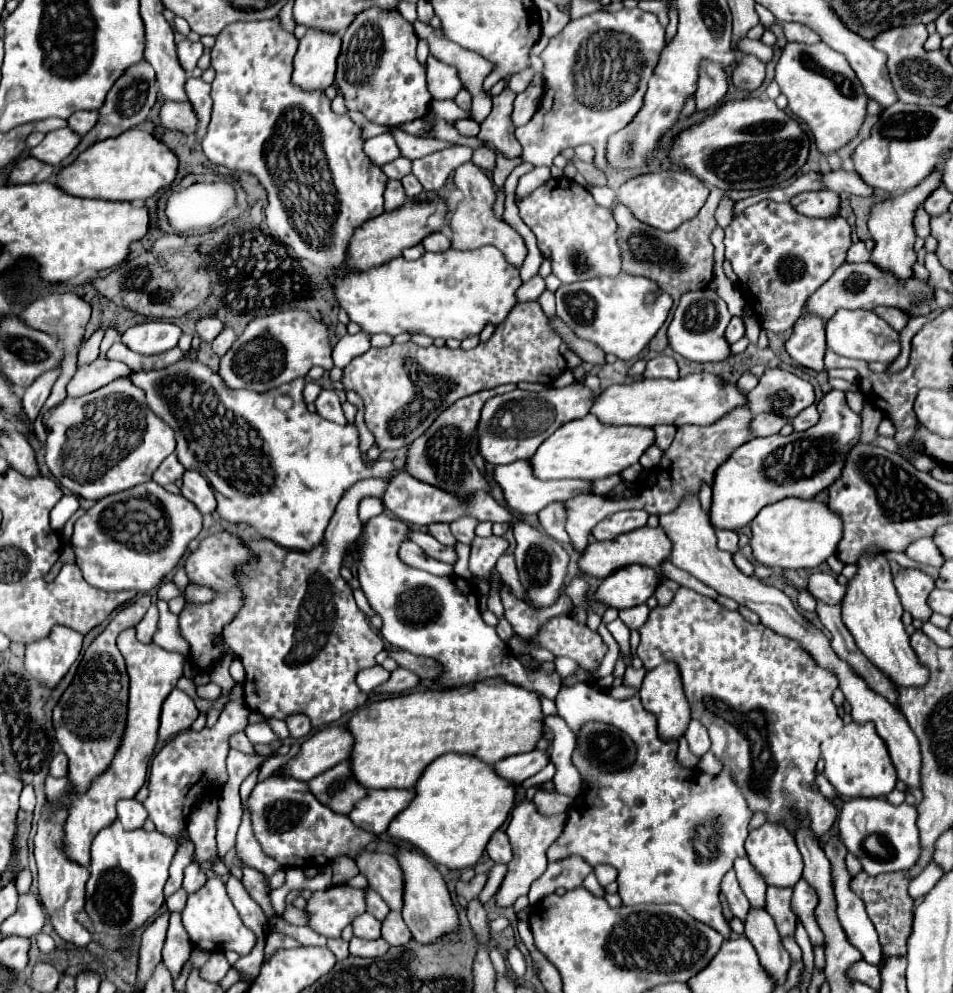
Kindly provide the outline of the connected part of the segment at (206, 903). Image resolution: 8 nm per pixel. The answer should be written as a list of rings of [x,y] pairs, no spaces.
[[[219,877],[207,879],[203,889],[191,893],[181,915],[183,915],[183,925],[195,947],[199,945],[201,949],[207,951],[235,951],[239,955],[245,955],[251,953],[251,949],[257,943],[255,933],[243,925],[237,909],[233,907],[225,891],[225,883]]]

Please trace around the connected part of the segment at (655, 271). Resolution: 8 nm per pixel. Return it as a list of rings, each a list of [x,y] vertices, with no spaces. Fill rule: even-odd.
[[[711,187],[709,199],[703,205],[703,209],[699,211],[699,215],[693,217],[691,221],[685,221],[679,229],[675,229],[671,233],[659,231],[655,227],[649,227],[649,225],[637,221],[631,215],[631,211],[625,209],[623,205],[613,207],[615,221],[619,225],[619,229],[617,229],[619,241],[617,243],[621,247],[623,271],[631,273],[631,275],[651,277],[655,283],[659,283],[659,287],[663,291],[667,291],[675,299],[675,307],[677,307],[679,297],[683,293],[705,289],[713,279],[713,251],[715,251],[715,247],[709,241],[709,235],[717,225],[715,209],[717,209],[723,195],[725,195],[723,189]],[[667,249],[669,249],[669,255],[667,255]]]

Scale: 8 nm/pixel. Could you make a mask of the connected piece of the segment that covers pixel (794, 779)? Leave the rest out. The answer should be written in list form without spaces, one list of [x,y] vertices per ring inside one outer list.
[[[681,587],[675,599],[667,607],[655,607],[649,613],[641,633],[637,655],[647,671],[655,669],[663,661],[675,661],[681,671],[685,695],[691,705],[691,717],[699,719],[711,735],[711,751],[729,767],[735,781],[743,789],[743,795],[753,811],[765,811],[767,821],[781,821],[795,831],[791,807],[797,807],[801,815],[811,819],[811,829],[817,837],[823,837],[835,817],[837,809],[827,801],[815,785],[815,765],[821,757],[819,745],[827,735],[839,733],[843,727],[837,707],[831,701],[831,693],[837,689],[837,679],[827,669],[821,669],[813,657],[801,649],[793,639],[777,635],[775,631],[759,625],[751,625],[739,611],[721,607],[715,599]]]

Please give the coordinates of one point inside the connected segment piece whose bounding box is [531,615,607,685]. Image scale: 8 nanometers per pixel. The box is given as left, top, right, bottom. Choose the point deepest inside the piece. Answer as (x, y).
(562, 635)

